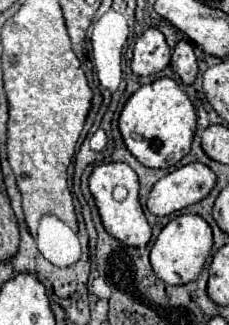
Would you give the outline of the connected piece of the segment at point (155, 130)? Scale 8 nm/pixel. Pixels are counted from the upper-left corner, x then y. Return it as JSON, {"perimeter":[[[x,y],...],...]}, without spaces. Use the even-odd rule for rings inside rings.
{"perimeter":[[[158,78],[152,84],[138,88],[126,102],[118,128],[126,148],[148,168],[168,168],[180,162],[188,152],[196,132],[196,114],[188,96],[176,80]]]}

